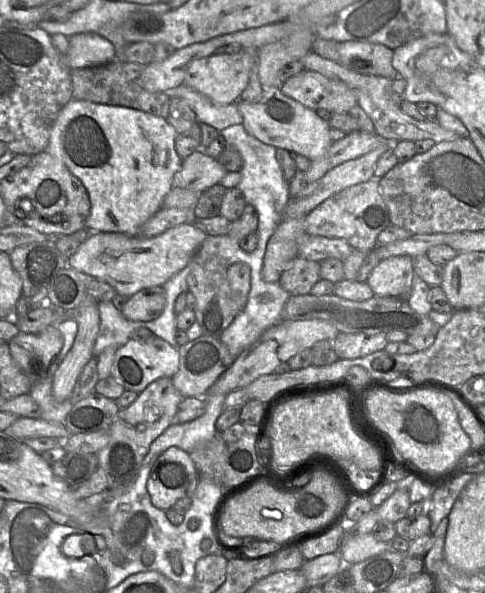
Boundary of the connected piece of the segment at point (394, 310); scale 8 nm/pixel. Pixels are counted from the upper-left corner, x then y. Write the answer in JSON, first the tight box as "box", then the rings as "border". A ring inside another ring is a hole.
{"box":[281,294,440,335],"border":[[[312,294],[291,295],[286,301],[281,320],[321,319],[331,322],[341,333],[377,334],[397,330],[409,335],[437,335],[440,326],[428,315],[415,312],[404,297],[373,296],[368,300],[351,301],[335,294],[315,296]]]}

